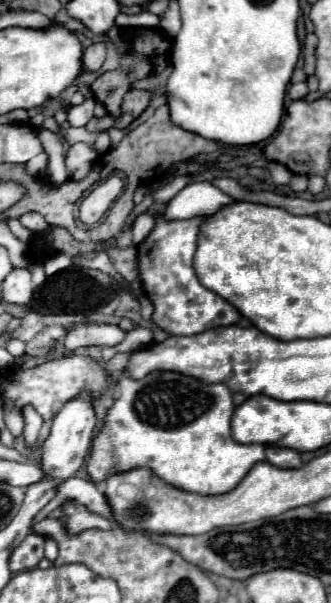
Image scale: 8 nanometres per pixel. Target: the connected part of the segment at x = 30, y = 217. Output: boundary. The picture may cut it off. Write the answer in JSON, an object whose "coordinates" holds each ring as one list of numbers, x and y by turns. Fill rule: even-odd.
{"coordinates":[[25,213,25,215,19,217,19,221,21,221,23,227,31,229,35,235,41,233,41,229,45,229,45,225,49,225,49,223,47,223,39,213]]}

